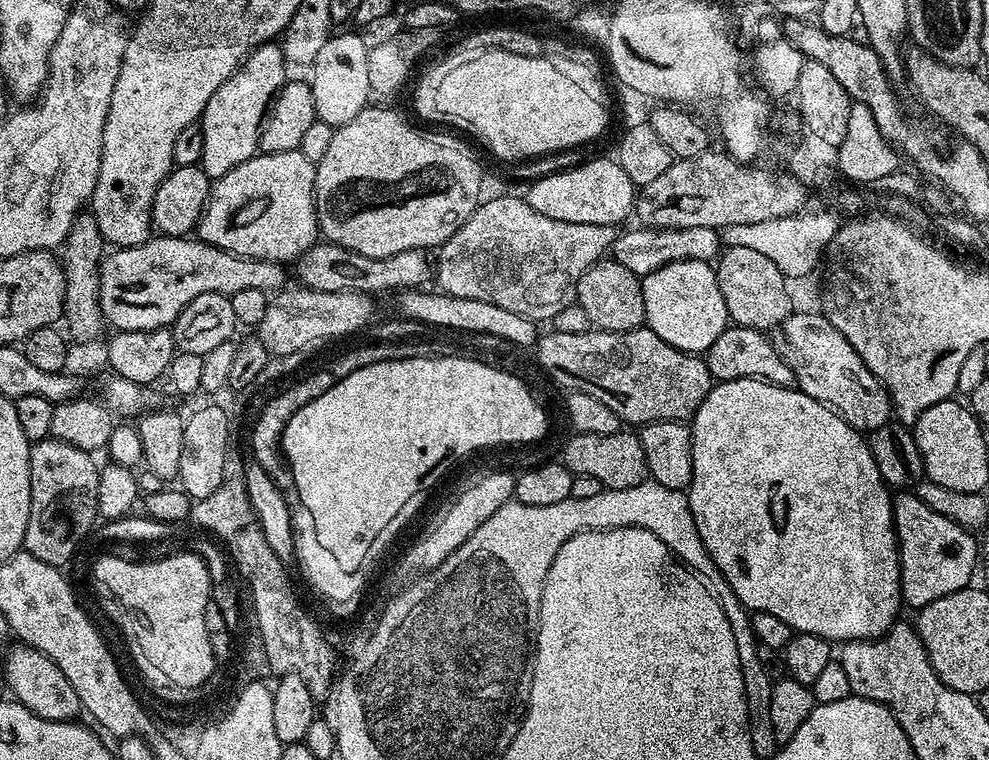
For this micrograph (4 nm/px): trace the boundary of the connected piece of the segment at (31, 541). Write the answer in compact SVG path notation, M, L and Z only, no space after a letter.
M49 438L38 440L31 445L30 458L30 518L26 522L23 551L28 552L38 562L64 566L64 563L76 552L76 547L84 540L88 531L93 531L98 520L98 478L100 468L95 464L93 453L84 452L78 446Z

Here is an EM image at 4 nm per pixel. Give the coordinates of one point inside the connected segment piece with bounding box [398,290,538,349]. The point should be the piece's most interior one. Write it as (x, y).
(430, 308)

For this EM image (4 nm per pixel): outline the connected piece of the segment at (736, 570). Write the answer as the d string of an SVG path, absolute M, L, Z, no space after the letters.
M721 380L710 390L710 394L706 394L706 398L702 402L702 406L698 406L695 416L690 421L692 430L692 453L694 454L694 474L690 486L686 489L686 495L690 502L690 514L694 514L694 526L698 526L698 534L702 534L702 542L706 546L706 550L710 554L710 558L714 558L714 562L718 566L718 570L726 578L726 582L734 590L734 594L744 607L752 612L765 612L766 614L774 614L774 618L782 618L782 622L786 622L786 626L790 626L793 633L805 632L806 634L814 634L820 636L823 640L829 642L843 642L846 640L875 640L878 636L883 636L893 624L897 623L896 616L902 609L902 597L900 594L900 551L896 545L896 527L892 521L892 502L894 499L889 485L885 484L882 474L878 474L878 466L874 462L874 458L868 449L868 441L857 429L854 429L840 417L837 412L831 412L822 402L818 402L814 398L810 398L806 393L796 388L779 388L773 384L767 384L764 380Z

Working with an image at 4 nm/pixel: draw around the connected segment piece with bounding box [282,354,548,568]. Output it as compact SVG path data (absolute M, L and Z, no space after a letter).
M459 354L409 360L383 360L377 364L364 366L348 377L339 377L332 383L330 390L326 390L326 394L314 398L310 406L302 406L302 410L298 410L298 414L294 414L294 418L290 418L286 426L282 451L294 474L294 482L298 486L301 503L310 510L311 531L317 532L320 540L324 540L324 544L332 548L335 561L348 564L348 568L352 568L352 564L360 564L360 556L364 556L364 548L368 548L368 540L372 540L372 536L376 536L376 532L384 528L384 520L388 520L388 516L392 516L392 512L400 508L400 500L408 500L408 496L416 492L416 484L420 484L420 476L424 476L424 472L428 472L428 468L432 468L436 460L444 460L444 456L448 456L452 448L456 448L456 452L465 452L468 457L471 457L479 448L496 448L499 444L532 444L535 440L543 438L547 428L548 420L544 417L539 402L528 393L527 386L518 377L511 376L500 368L491 368L480 360L467 360Z

